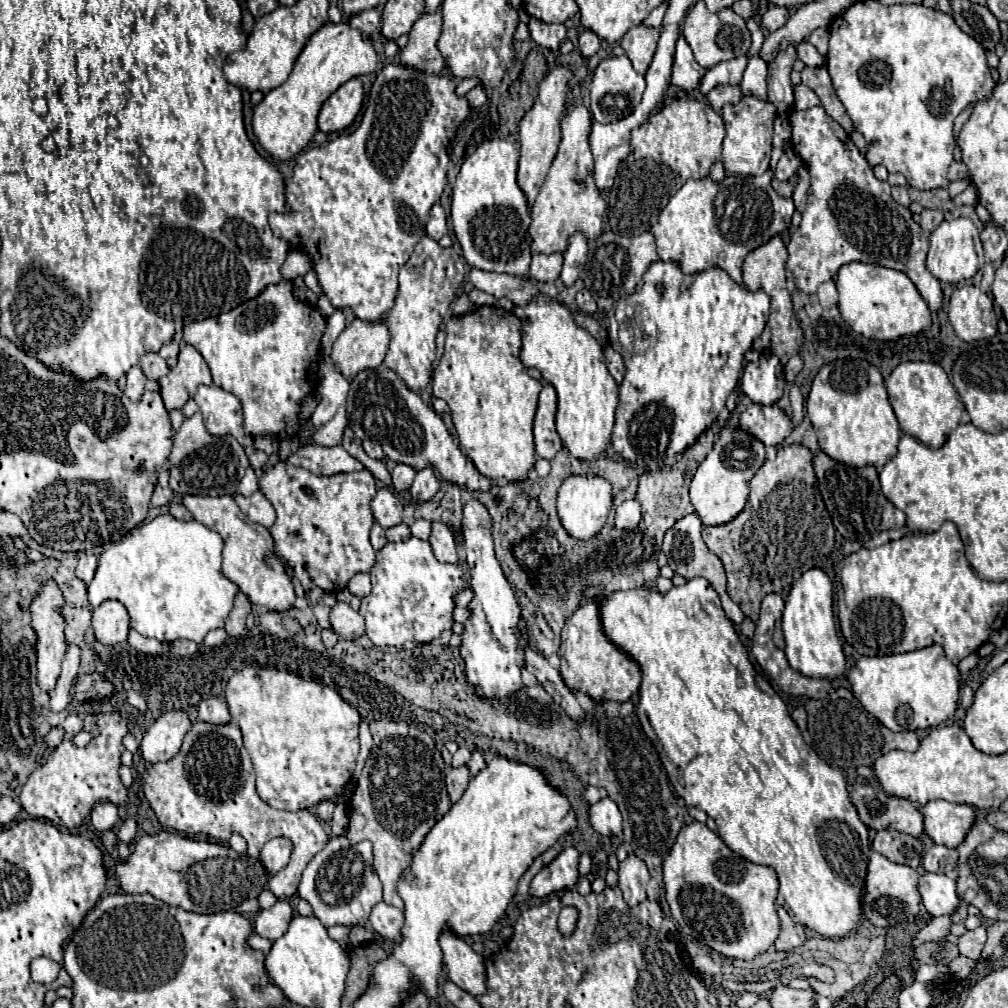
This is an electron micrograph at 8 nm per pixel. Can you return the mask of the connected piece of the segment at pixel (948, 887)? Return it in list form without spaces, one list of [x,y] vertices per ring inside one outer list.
[[[924,872],[920,878],[920,894],[922,904],[932,916],[954,914],[956,908],[960,906],[960,898],[956,894],[956,880],[948,876],[936,876],[932,872]]]

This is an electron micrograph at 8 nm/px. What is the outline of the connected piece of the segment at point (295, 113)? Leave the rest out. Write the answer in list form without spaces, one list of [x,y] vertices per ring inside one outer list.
[[[346,22],[340,24],[324,24],[306,44],[302,54],[298,56],[294,70],[288,80],[270,90],[264,100],[254,108],[252,130],[260,146],[274,160],[290,160],[294,158],[316,134],[316,118],[324,100],[340,88],[350,78],[370,74],[376,70],[376,52],[370,40],[364,40],[356,28]]]

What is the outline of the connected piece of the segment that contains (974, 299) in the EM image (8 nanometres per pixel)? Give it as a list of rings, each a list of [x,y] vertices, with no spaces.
[[[972,284],[952,292],[948,304],[948,320],[956,336],[964,342],[992,338],[998,332],[998,320],[990,296]]]

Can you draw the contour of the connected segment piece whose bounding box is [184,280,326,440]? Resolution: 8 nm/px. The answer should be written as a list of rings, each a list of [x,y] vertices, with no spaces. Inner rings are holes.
[[[292,280],[268,284],[256,298],[214,318],[184,328],[184,342],[192,344],[208,362],[214,384],[232,392],[244,410],[246,436],[290,438],[298,430],[302,400],[318,384],[320,338],[326,318],[316,306],[294,298]]]

